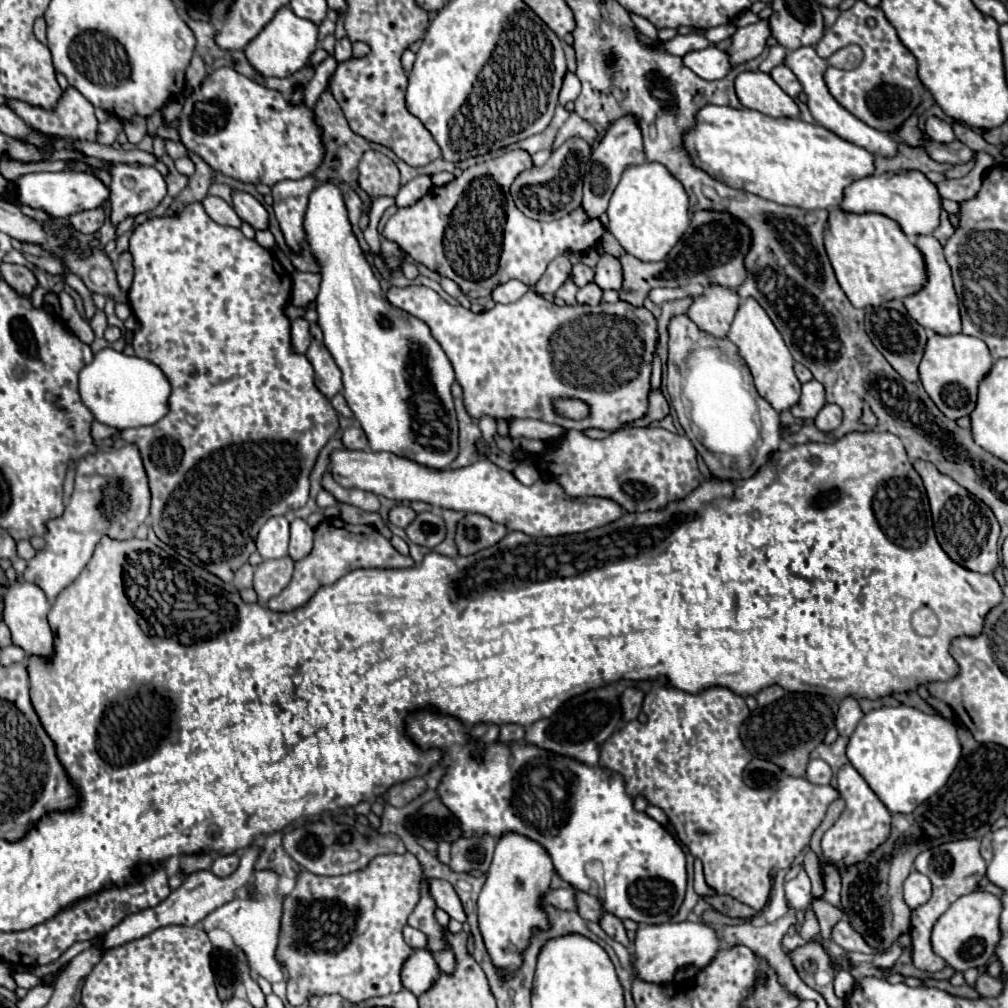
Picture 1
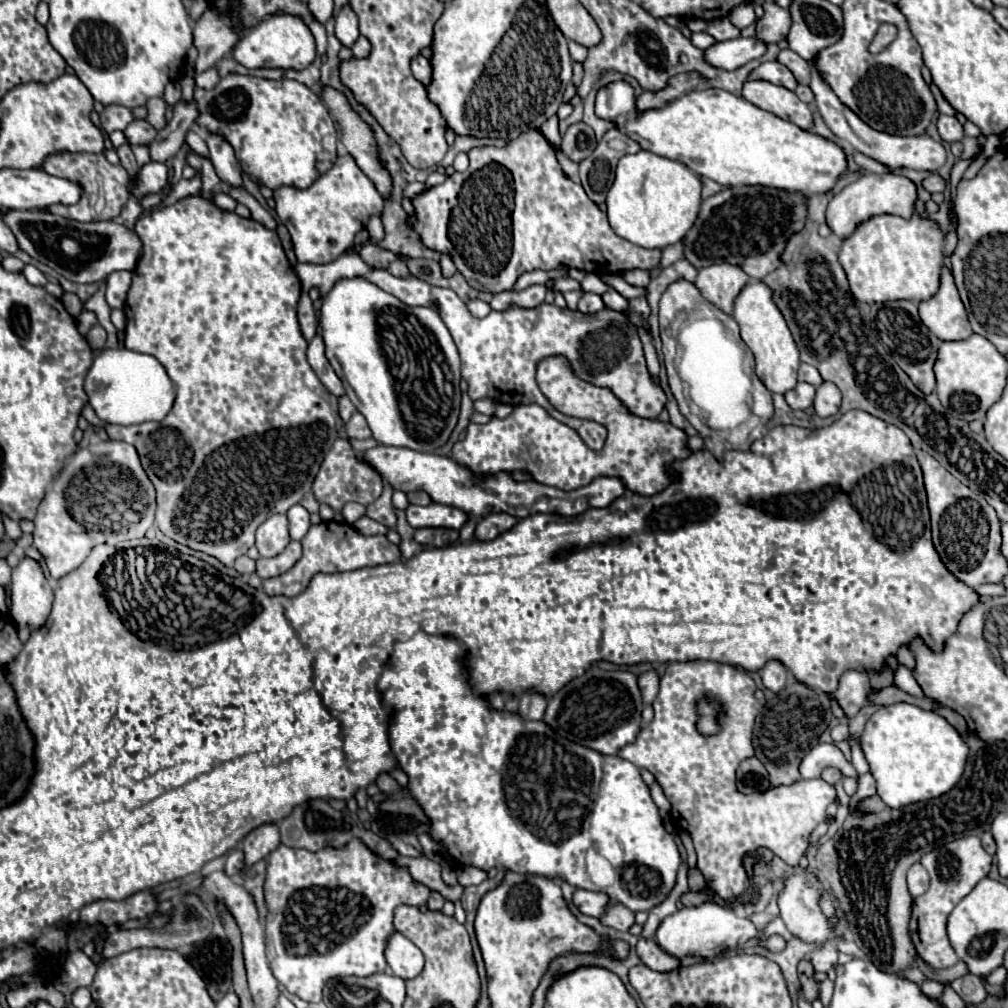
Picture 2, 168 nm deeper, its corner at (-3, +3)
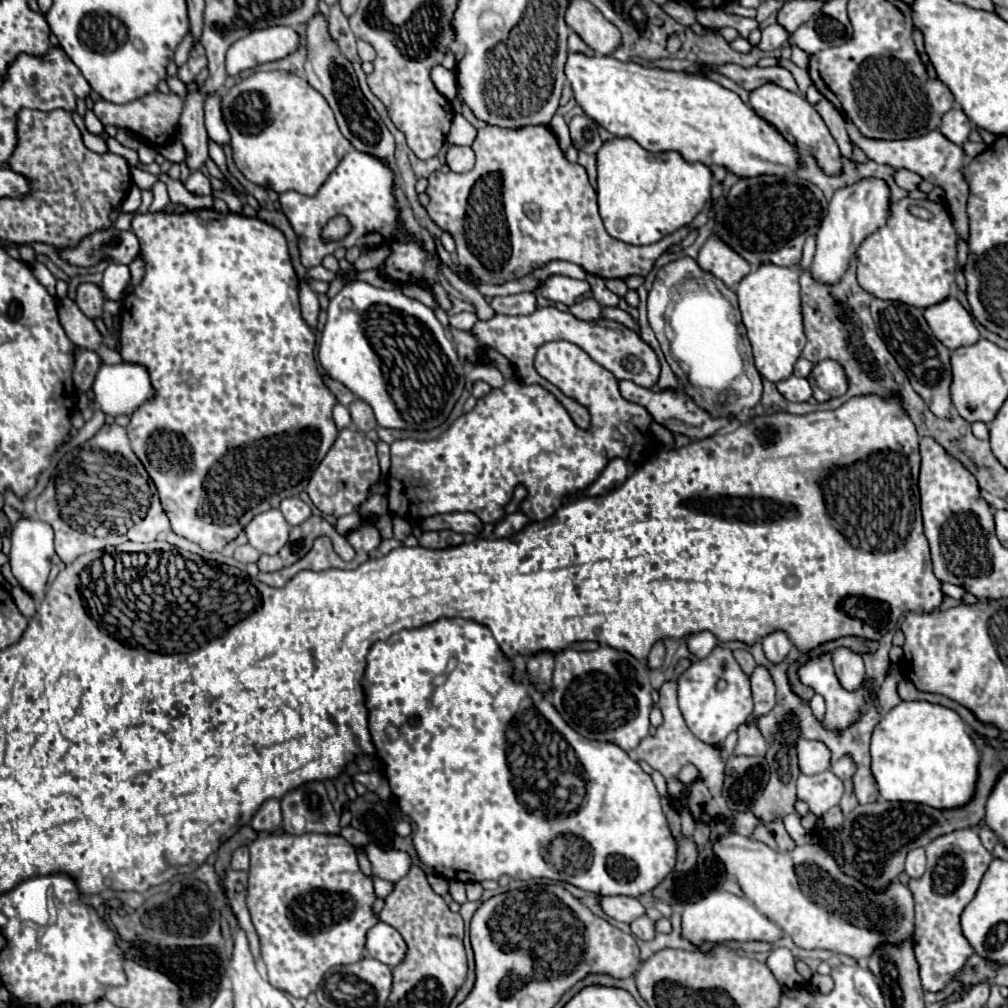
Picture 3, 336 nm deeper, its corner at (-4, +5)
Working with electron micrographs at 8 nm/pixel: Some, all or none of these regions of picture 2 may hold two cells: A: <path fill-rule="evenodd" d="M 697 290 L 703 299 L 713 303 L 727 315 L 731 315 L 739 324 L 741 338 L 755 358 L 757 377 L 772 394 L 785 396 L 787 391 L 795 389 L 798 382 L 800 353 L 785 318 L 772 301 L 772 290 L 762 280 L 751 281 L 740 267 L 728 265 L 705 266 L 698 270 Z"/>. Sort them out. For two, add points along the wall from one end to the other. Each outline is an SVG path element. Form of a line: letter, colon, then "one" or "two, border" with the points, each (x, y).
A: two, border (750, 281), (736, 295), (733, 301), (732, 315)

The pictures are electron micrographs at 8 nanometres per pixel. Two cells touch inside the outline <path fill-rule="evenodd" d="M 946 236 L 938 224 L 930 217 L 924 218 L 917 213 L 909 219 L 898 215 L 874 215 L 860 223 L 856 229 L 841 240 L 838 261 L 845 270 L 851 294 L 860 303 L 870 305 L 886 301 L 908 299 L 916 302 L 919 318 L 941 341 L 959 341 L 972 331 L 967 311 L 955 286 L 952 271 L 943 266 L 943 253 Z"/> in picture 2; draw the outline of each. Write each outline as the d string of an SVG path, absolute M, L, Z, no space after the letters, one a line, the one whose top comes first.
M917 213L909 219L890 214L874 215L841 240L838 261L845 270L851 294L860 303L874 305L898 299L924 301L939 290L945 239L938 224L930 217L924 218Z
M945 266L941 268L939 290L916 305L921 321L941 341L959 341L974 332L952 271Z

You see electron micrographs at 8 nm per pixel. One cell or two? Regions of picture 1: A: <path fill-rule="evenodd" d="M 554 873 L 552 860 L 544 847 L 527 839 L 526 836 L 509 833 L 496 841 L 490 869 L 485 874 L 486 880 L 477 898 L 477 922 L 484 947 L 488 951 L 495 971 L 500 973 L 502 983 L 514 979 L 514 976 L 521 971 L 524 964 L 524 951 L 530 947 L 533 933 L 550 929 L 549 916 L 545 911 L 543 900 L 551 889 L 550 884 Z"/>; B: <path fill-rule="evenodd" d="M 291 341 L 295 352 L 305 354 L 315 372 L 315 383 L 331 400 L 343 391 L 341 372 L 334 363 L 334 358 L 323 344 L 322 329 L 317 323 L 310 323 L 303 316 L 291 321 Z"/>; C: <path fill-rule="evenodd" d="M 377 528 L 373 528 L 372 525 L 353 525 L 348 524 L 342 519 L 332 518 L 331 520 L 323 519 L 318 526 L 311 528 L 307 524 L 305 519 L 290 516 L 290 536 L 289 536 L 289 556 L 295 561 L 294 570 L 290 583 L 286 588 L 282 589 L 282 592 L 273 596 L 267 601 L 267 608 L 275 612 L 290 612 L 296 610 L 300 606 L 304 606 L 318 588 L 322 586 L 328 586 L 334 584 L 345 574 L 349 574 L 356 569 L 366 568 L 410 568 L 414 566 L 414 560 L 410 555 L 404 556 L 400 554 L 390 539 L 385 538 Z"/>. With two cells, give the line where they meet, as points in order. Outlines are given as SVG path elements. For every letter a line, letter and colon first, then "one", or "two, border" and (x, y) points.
A: one
B: two, border (311, 324), (309, 328), (310, 342), (305, 353)
C: two, border (313, 529), (312, 547), (308, 553), (295, 561)

